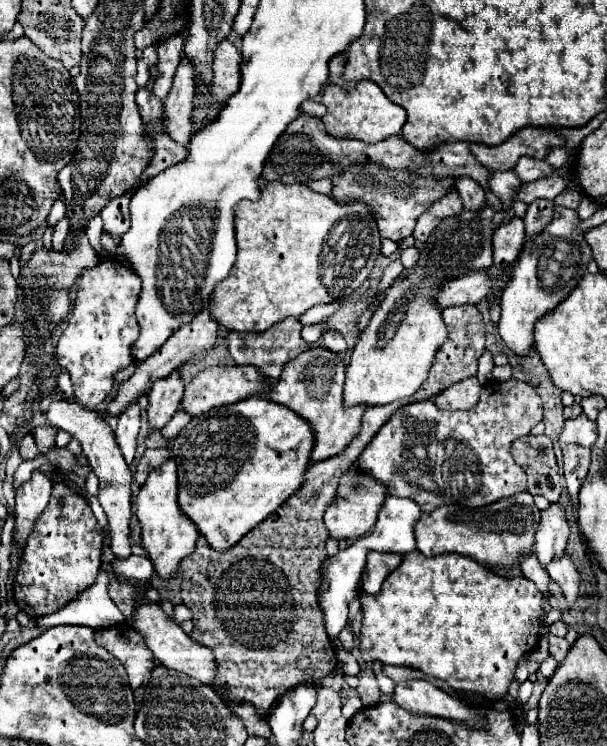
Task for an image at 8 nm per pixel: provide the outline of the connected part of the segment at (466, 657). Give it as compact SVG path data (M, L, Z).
M414 550L412 554L408 554L402 564L384 580L382 584L382 590L380 594L372 596L372 594L360 594L360 600L362 600L362 630L358 634L358 648L362 652L362 660L364 660L364 666L358 674L360 682L358 682L358 696L362 700L362 706L368 708L372 704L378 704L380 702L380 688L374 688L376 686L376 678L372 674L374 670L374 664L380 662L382 666L408 666L408 668L416 668L416 670L422 670L430 676L436 676L444 682L448 682L454 690L466 690L466 692L478 692L486 698L498 698L498 696L504 696L508 692L508 686L514 678L514 670L520 662L520 658L528 652L532 652L536 646L538 646L538 638L540 638L540 626L542 626L542 616L544 616L544 608L542 608L542 592L536 588L534 582L522 578L522 576L516 576L516 578L504 578L504 576L498 576L494 574L492 570L488 570L486 566L482 564L476 564L476 560L468 558L468 556L456 556L456 554L440 554L440 556L434 556L434 558L426 558L422 552Z

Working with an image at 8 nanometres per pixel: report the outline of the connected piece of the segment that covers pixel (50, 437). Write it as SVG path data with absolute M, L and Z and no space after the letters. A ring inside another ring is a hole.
M40 426L40 428L34 428L32 430L32 436L36 440L36 446L40 450L40 454L46 454L50 452L56 444L54 444L54 438L56 438L56 428L52 426Z

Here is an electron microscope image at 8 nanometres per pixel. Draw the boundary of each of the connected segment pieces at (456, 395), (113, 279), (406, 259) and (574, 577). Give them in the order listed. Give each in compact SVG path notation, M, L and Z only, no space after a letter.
M466 378L458 384L446 388L446 410L470 410L476 406L480 396L480 382L478 378Z
M112 260L84 270L76 306L56 346L58 364L68 370L78 404L96 410L112 392L112 374L134 364L132 344L140 332L134 316L138 296L140 278L136 278L134 272L120 272Z
M414 246L402 250L402 254L400 254L400 262L404 268L414 268L418 258L420 258L420 254L418 254L418 248L414 248Z
M564 552L562 558L556 558L552 560L548 566L546 566L550 578L562 588L568 604L574 604L576 598L578 598L578 584L580 584L580 574L578 570L574 568L570 556Z

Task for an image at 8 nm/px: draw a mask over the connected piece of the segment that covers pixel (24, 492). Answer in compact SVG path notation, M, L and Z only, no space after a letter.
M34 470L30 480L16 488L16 540L26 542L40 512L48 506L52 482L42 470Z

